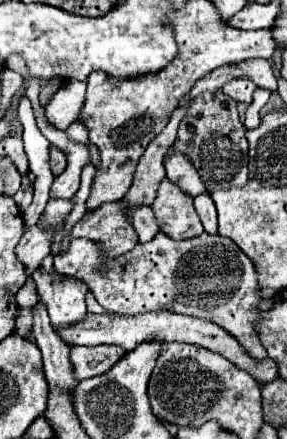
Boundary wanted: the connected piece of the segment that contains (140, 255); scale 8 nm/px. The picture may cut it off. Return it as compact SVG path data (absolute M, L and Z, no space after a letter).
M160 232L150 242L144 242L144 244L138 242L136 248L132 248L130 252L118 258L106 256L104 250L96 242L88 242L84 238L72 238L70 250L64 256L54 256L54 268L60 274L80 278L84 284L88 284L98 304L112 314L142 314L142 312L152 312L152 310L154 312L170 310L178 314L204 318L204 320L216 322L226 332L236 336L236 340L244 344L248 354L256 356L256 360L262 360L264 356L268 356L256 332L256 324L262 318L262 312L258 308L258 304L262 302L262 296L260 296L256 268L252 260L232 240L224 236L210 236L204 232L202 236L176 242Z

